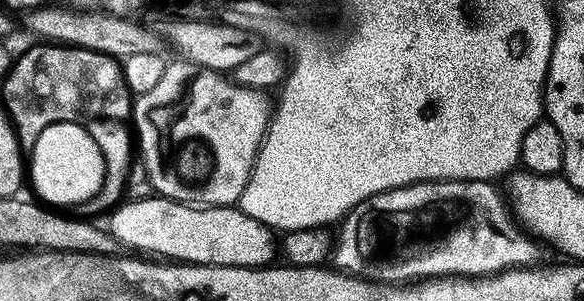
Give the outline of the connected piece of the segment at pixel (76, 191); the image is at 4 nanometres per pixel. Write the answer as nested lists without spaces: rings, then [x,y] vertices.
[[[62,121],[45,127],[37,143],[30,146],[29,185],[35,188],[34,196],[48,206],[82,206],[84,201],[99,192],[103,185],[103,175],[101,151],[97,151],[97,143],[93,143],[86,124],[79,121]]]

